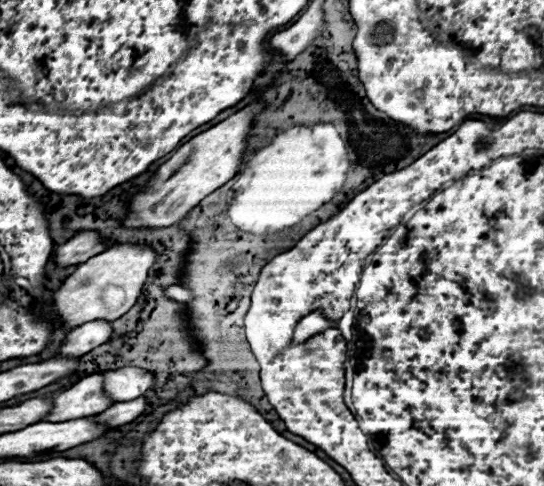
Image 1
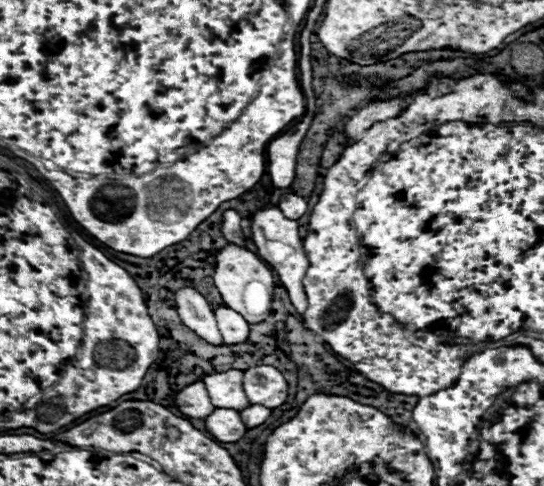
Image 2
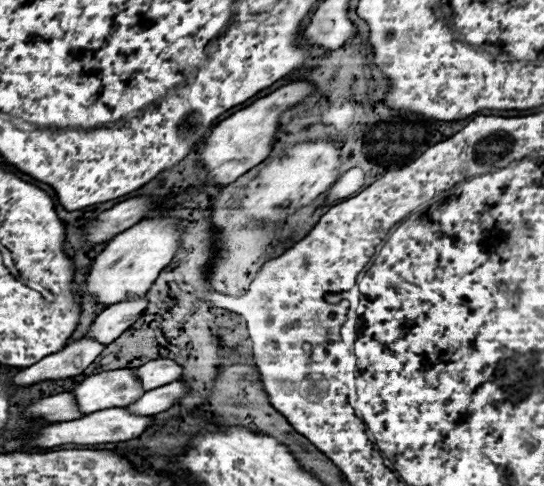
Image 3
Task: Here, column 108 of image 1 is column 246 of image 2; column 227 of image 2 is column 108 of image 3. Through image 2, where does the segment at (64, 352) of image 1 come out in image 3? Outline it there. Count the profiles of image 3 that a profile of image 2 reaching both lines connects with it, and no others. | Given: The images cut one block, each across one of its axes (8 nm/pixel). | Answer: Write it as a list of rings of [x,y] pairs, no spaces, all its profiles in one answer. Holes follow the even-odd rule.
[[[146,294],[120,300],[116,304],[108,306],[94,320],[88,334],[96,334],[96,338],[100,338],[100,342],[104,342],[104,344],[114,342],[122,332],[126,332],[140,318],[140,314],[144,312],[146,306],[148,306]]]

